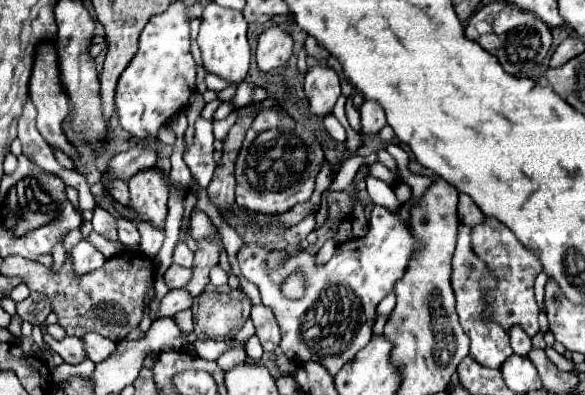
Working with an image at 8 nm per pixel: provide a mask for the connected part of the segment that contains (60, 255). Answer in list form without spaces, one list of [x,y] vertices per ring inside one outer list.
[[[58,241],[52,249],[52,257],[54,257],[54,271],[58,271],[62,267],[62,261],[66,261],[66,247],[64,247],[64,241]]]

